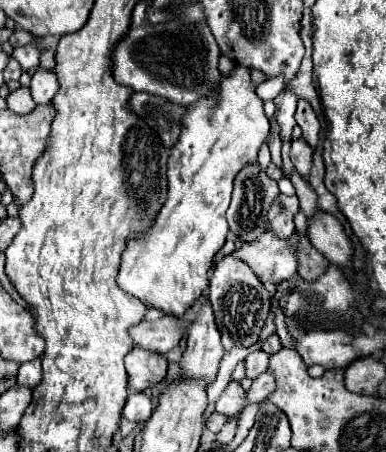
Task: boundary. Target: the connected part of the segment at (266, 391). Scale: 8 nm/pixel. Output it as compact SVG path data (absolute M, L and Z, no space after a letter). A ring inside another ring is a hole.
M265 372L253 380L253 386L247 392L247 398L249 402L259 402L259 400L265 400L273 390L275 390L275 376L271 372Z

